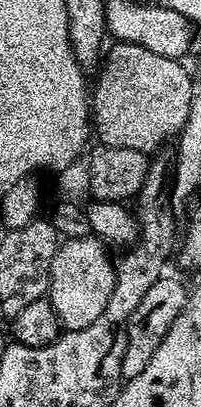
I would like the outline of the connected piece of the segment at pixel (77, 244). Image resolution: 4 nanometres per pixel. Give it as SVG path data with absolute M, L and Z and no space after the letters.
M88 234L72 240L64 239L53 255L51 277L48 282L46 299L51 301L53 310L57 310L60 325L66 331L85 330L89 322L101 315L101 310L109 302L115 285L115 264L109 253L108 245L98 235Z

